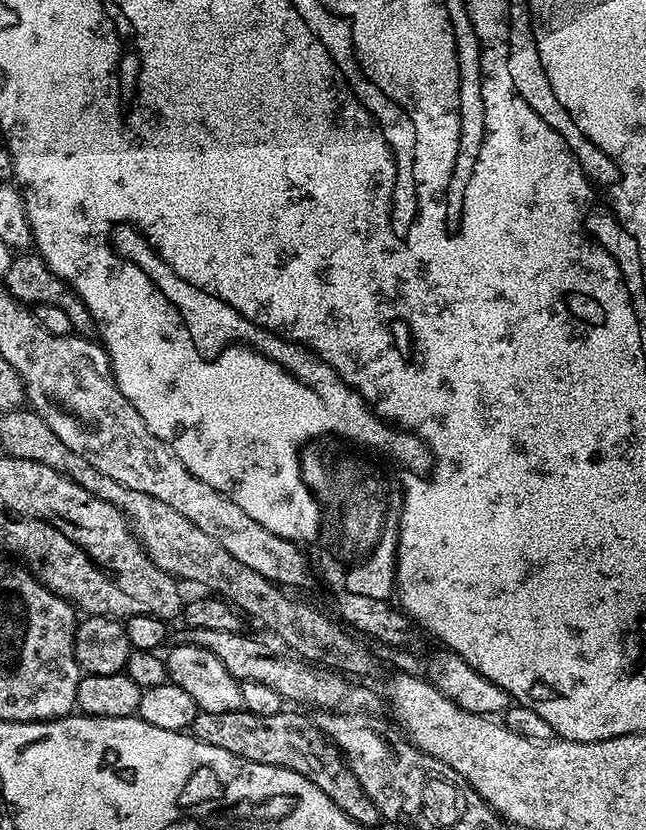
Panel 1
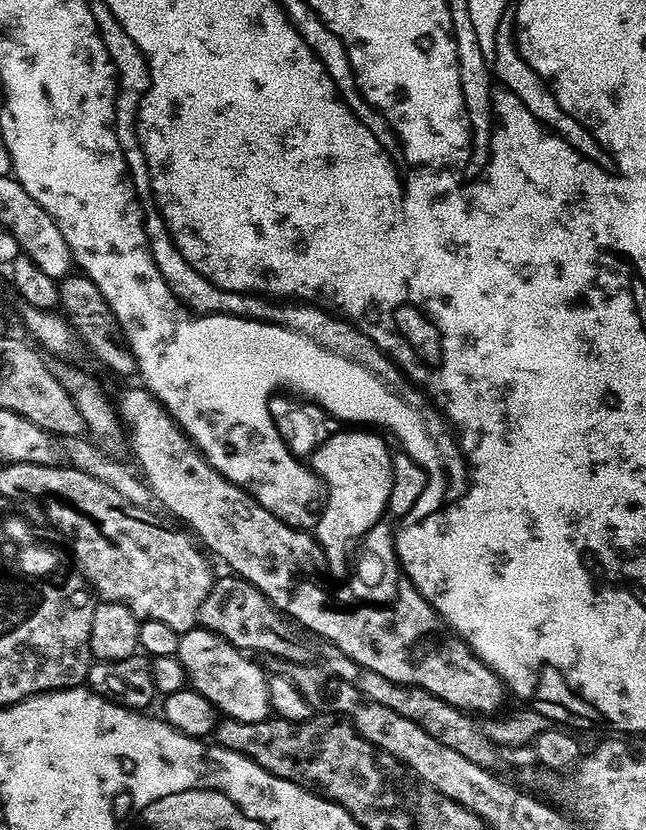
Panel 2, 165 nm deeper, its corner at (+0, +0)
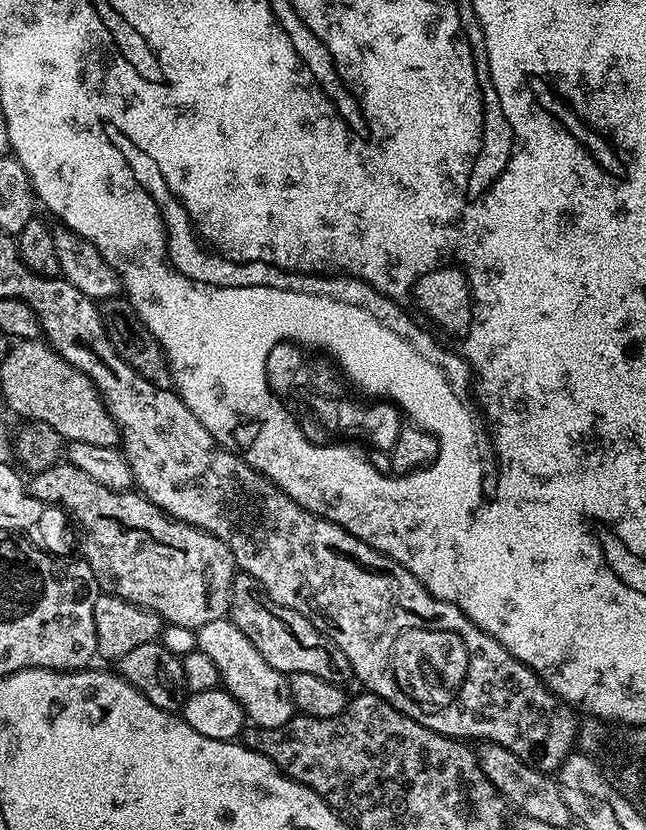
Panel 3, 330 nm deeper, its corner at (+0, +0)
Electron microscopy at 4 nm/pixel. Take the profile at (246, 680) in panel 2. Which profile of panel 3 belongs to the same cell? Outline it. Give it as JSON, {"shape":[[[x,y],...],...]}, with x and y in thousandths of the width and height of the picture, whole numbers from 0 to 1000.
{"shape":[[[348,745],[319,749],[319,754],[302,758],[303,780],[320,788],[337,802],[341,823],[347,833],[354,834],[378,853],[378,861],[398,877],[423,877],[437,875],[455,861],[449,827],[441,811],[424,807],[399,783],[393,783],[393,773],[362,754],[358,746]]]}

